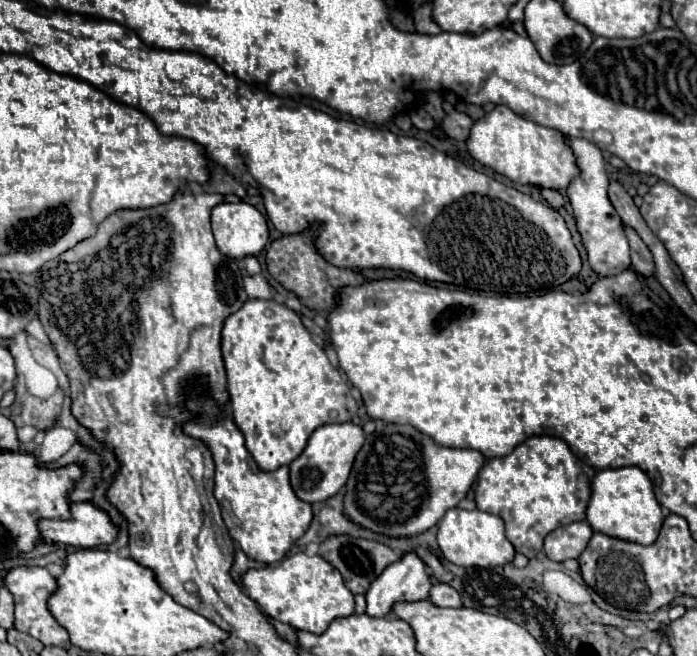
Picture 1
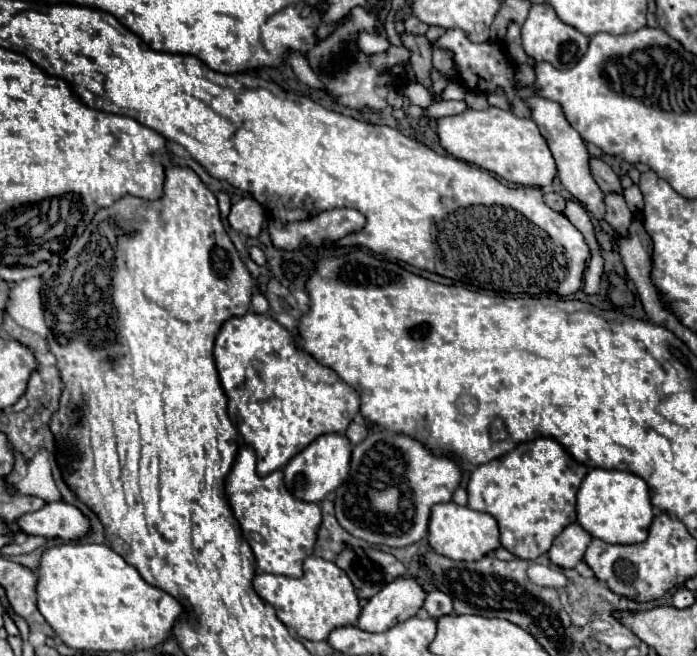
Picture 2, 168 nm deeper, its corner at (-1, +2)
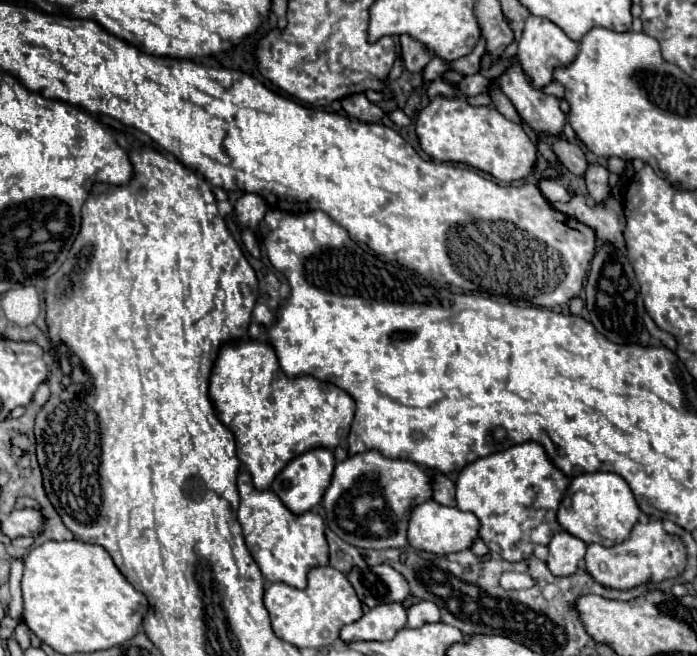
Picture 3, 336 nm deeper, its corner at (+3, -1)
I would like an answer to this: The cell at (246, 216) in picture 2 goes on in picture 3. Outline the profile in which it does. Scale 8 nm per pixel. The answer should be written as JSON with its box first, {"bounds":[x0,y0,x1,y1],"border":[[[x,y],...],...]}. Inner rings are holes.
{"bounds":[234,194,268,228],"border":[[[242,194],[236,204],[234,204],[234,212],[238,214],[238,220],[250,228],[256,228],[258,222],[264,218],[268,206],[264,202],[264,198],[260,198],[258,194]]]}

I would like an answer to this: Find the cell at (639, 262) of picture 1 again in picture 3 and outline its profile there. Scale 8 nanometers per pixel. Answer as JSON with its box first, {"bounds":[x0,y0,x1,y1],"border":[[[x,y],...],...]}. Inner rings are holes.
{"bounds":[584,164,610,202],"border":[[[588,164],[588,170],[584,174],[586,178],[586,188],[588,194],[596,200],[602,202],[604,198],[610,196],[610,186],[608,186],[608,170],[600,164]]]}

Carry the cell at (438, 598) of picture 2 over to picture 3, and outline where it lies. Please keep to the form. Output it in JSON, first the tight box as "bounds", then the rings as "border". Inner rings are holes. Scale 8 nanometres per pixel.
{"bounds":[406,600,440,628],"border":[[[422,600],[422,602],[416,602],[416,604],[412,604],[408,608],[408,622],[406,622],[406,626],[408,628],[420,628],[420,626],[424,626],[428,622],[438,622],[438,620],[440,620],[438,606],[434,602]]]}

